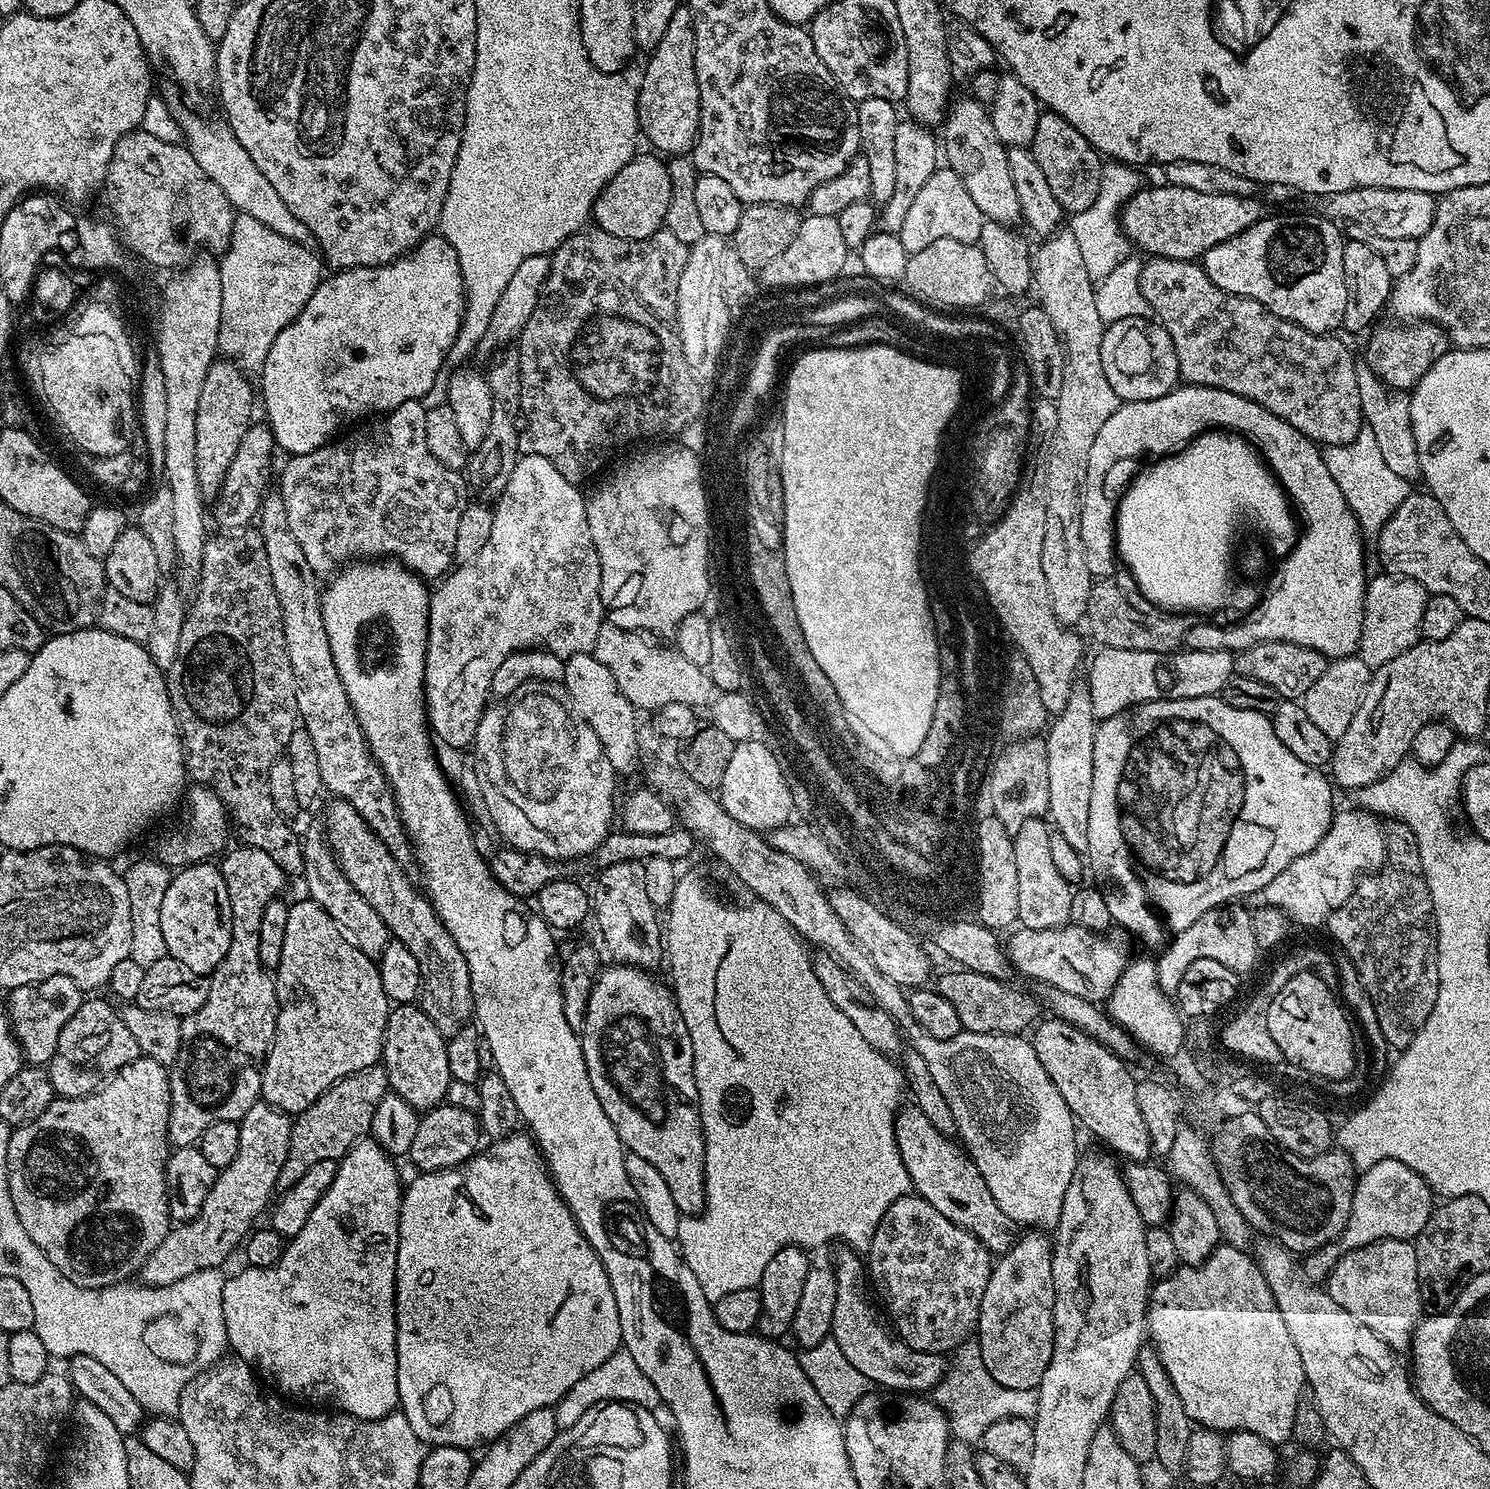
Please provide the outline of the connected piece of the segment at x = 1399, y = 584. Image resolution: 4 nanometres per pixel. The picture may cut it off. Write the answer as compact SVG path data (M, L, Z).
M1379 575L1373 580L1371 577L1364 590L1364 613L1358 649L1362 662L1366 662L1366 666L1373 670L1386 666L1386 662L1394 662L1398 654L1420 643L1422 610L1426 610L1430 595L1423 586L1408 576Z

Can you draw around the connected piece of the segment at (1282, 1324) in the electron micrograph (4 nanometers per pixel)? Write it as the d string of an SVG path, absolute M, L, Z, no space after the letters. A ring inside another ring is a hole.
M1221 1243L1206 1258L1206 1262L1195 1266L1180 1266L1170 1276L1157 1279L1148 1293L1148 1322L1146 1336L1151 1347L1156 1349L1156 1357L1166 1366L1166 1374L1170 1374L1170 1382L1174 1382L1174 1390L1178 1390L1178 1398L1182 1398L1182 1406L1186 1406L1186 1414L1193 1425L1212 1428L1221 1434L1229 1432L1249 1432L1258 1434L1258 1438L1266 1438L1277 1446L1283 1440L1293 1439L1294 1410L1298 1406L1298 1398L1305 1391L1306 1381L1302 1370L1302 1358L1298 1355L1298 1346L1290 1339L1286 1331L1286 1321L1282 1319L1282 1310L1278 1310L1278 1302L1274 1302L1274 1294L1262 1274L1259 1264L1245 1249Z

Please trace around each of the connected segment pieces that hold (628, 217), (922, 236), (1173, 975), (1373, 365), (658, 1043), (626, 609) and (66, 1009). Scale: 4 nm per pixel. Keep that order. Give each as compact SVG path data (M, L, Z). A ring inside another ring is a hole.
M659 155L632 157L618 174L607 184L592 208L595 227L606 234L614 234L614 238L641 240L650 238L650 234L664 228L666 206L670 206L670 186L672 179L668 173L668 165Z
M947 166L937 167L934 174L922 186L922 191L914 197L914 203L902 221L902 230L898 233L902 246L908 253L926 250L930 242L938 242L938 238L954 238L954 242L975 244L982 234L985 218L982 210L974 203L974 198L966 191L966 185L954 170Z
M1242 904L1221 906L1206 911L1193 925L1175 933L1171 940L1163 947L1164 952L1156 958L1159 986L1169 996L1175 995L1187 967L1201 958L1213 958L1234 974L1243 976L1255 966L1260 955L1254 936L1251 911L1242 907Z
M1421 323L1419 326L1392 326L1396 328L1371 329L1372 337L1364 348L1363 363L1383 384L1393 390L1411 390L1416 383L1442 358L1442 354L1450 351L1448 333L1439 324Z
M616 964L612 968L605 967L596 977L590 1002L586 1010L586 1022L579 1032L582 1054L586 1058L586 1070L590 1074L590 1086L594 1086L594 1094L598 1094L598 1102L602 1102L602 1110L606 1110L606 1118L614 1122L614 1130L618 1130L618 1138L624 1143L625 1149L638 1158L646 1158L658 1174L662 1174L666 1186L670 1186L670 1194L674 1198L678 1210L682 1214L699 1214L704 1210L704 1131L700 1121L700 1109L696 1102L696 1079L694 1078L694 1046L690 1042L690 1030L686 1030L686 1022L676 1005L676 997L669 985L655 980L651 971L642 968L633 968L627 964Z
M668 442L665 448L652 448L649 452L644 452L641 456L636 456L633 458L629 464L624 464L612 477L609 478L605 484L600 484L591 493L590 491L586 496L586 522L590 526L590 538L594 538L594 546L598 550L598 558L600 559L600 569L602 570L602 582L600 583L600 601L604 603L604 610L606 613L607 623L613 624L614 626L622 626L622 630L630 630L631 632L643 632L645 634L651 634L656 638L664 638L660 636L668 636L668 638L675 637L676 627L682 622L682 618L686 618L691 612L699 612L705 606L704 603L708 600L708 592L710 596L710 568L704 564L704 492L700 492L700 489L705 486L704 484L704 474L705 469L700 468L701 457L692 453L688 449L684 449L679 442Z
M55 976L37 984L11 989L6 999L12 1030L20 1044L23 1059L32 1066L47 1065L58 1046L58 1034L62 1034L62 1026L66 1026L66 1022L74 1018L74 1010L78 1010L82 989L68 976Z

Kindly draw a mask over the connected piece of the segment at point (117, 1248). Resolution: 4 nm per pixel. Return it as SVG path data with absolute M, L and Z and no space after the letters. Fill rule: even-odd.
M139 1055L134 1062L122 1066L109 1079L104 1081L95 1092L79 1096L78 1098L53 1099L50 1106L34 1122L21 1124L12 1128L12 1137L8 1143L8 1185L10 1186L10 1198L14 1202L14 1210L18 1214L18 1222L26 1234L74 1282L79 1288L111 1288L113 1284L125 1283L129 1278L135 1277L143 1268L146 1258L158 1250L158 1246L166 1238L170 1227L168 1215L168 1191L166 1190L166 1178L164 1168L168 1165L170 1145L168 1143L168 1119L170 1118L170 1082L168 1081L169 1069L159 1064L149 1056Z

